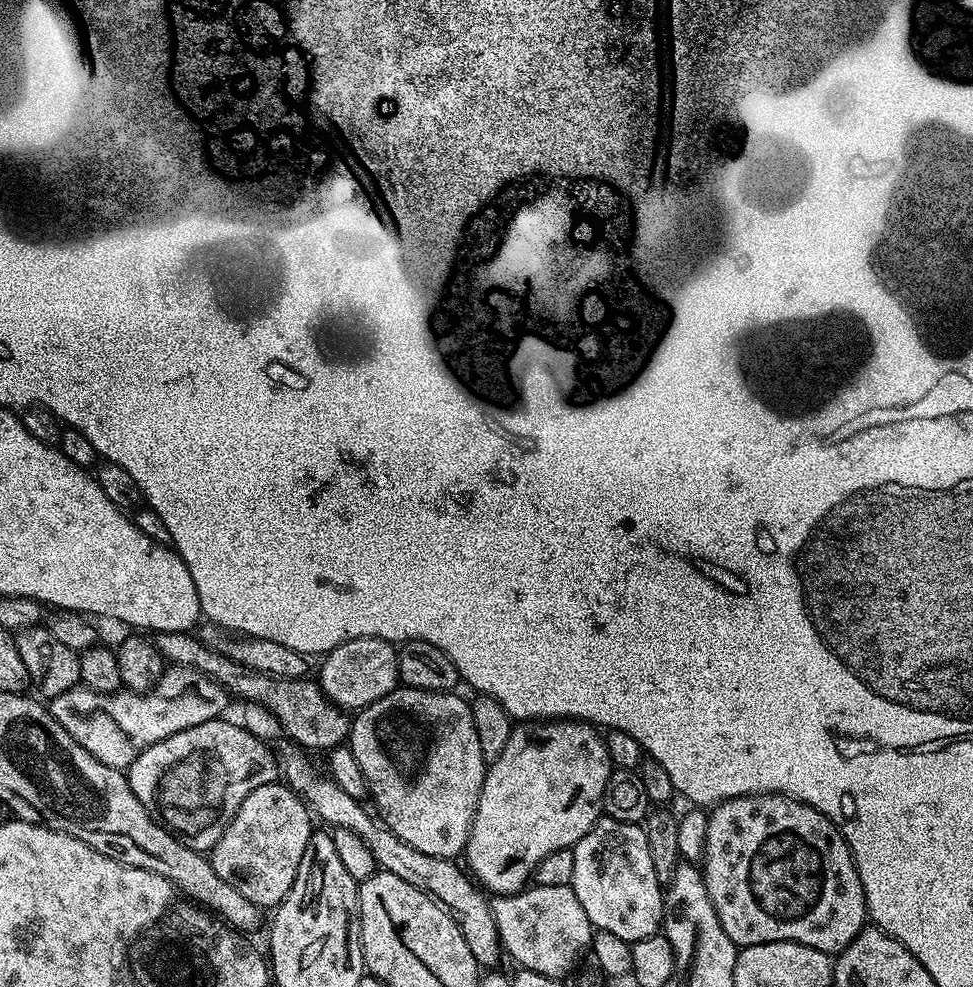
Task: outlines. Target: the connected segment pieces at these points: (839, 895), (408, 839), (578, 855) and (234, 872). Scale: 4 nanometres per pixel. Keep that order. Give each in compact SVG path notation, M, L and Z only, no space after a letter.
M739 796L733 800L723 800L721 804L711 809L706 830L706 844L702 859L702 871L706 890L710 894L710 902L714 902L714 910L718 914L718 922L722 922L722 930L740 948L754 946L762 942L798 942L810 946L814 950L822 950L829 954L839 954L844 951L856 935L866 927L868 905L864 902L862 882L858 878L856 863L852 860L852 852L842 838L842 834L818 810L814 810L801 800L792 800L788 796Z
M397 686L390 694L378 698L378 702L359 709L352 720L350 733L352 753L354 758L358 758L358 764L362 766L362 774L368 783L370 800L376 803L377 809L375 808L375 811L384 827L394 834L398 834L398 838L402 838L402 842L414 846L414 850L422 850L422 854L434 854L434 858L446 858L447 860L459 857L459 852L461 855L468 847L468 836L472 832L472 823L476 817L476 807L478 806L478 798L482 794L486 771L486 761L482 746L479 744L478 730L475 729L474 718L472 717L472 704L456 695L452 692L427 692L417 688Z
M605 815L577 842L572 853L574 878L571 887L596 932L605 931L634 945L642 938L650 938L661 931L664 922L665 889L658 882L658 874L654 874L648 833L640 824L618 822Z
M273 782L258 786L245 798L242 806L238 806L228 829L224 831L215 848L211 849L210 859L214 870L222 879L242 890L242 894L246 894L250 902L264 910L275 909L277 904L288 897L288 891L296 881L298 866L314 831L312 820L314 821L314 816L308 805L301 800L300 795L288 787L287 783Z

